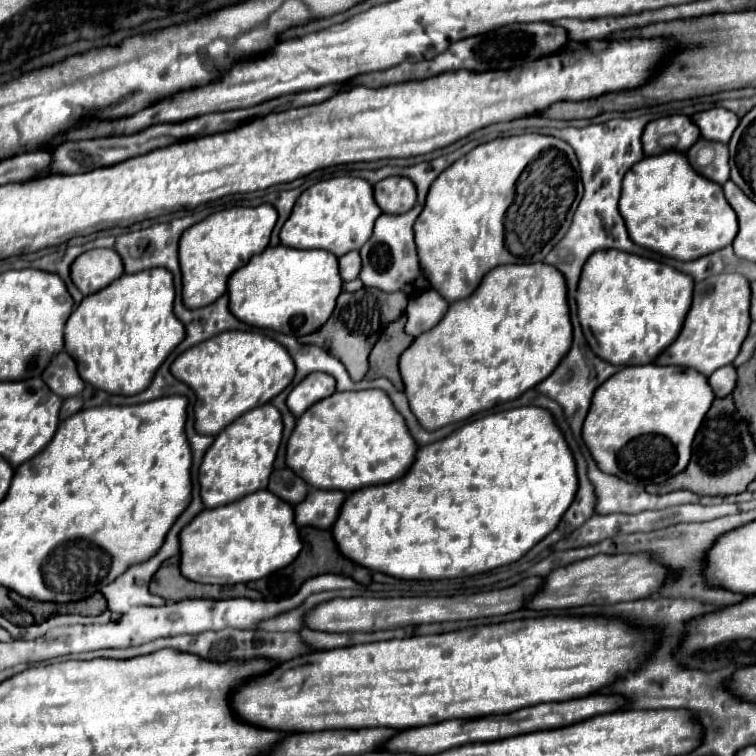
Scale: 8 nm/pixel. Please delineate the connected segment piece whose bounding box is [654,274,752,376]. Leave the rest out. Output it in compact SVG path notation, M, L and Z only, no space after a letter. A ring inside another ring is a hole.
M718 274L718 276L710 276L702 282L694 284L694 296L692 296L692 306L686 314L684 326L678 334L678 338L654 360L654 364L660 366L684 366L684 368L694 368L704 376L710 376L714 370L718 370L720 366L732 364L732 360L738 356L740 346L748 334L750 328L750 282L740 276L740 274Z

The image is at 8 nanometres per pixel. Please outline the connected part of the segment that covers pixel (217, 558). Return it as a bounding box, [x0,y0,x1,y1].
[180,490,302,584]

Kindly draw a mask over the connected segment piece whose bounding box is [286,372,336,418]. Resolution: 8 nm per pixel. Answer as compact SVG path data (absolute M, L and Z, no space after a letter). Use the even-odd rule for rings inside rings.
M308 374L298 386L292 388L292 392L286 398L288 410L298 418L304 410L308 410L318 400L330 396L336 390L336 382L330 374Z

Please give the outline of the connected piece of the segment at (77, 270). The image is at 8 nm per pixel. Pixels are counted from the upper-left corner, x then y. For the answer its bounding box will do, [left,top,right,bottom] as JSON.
[70,250,122,296]

